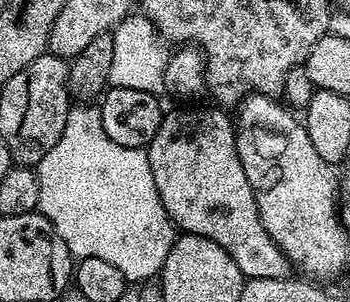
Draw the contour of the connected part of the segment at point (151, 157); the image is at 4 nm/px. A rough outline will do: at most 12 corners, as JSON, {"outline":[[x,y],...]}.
{"outline":[[223,109],[167,111],[145,149],[175,229],[252,279],[291,275]]}

